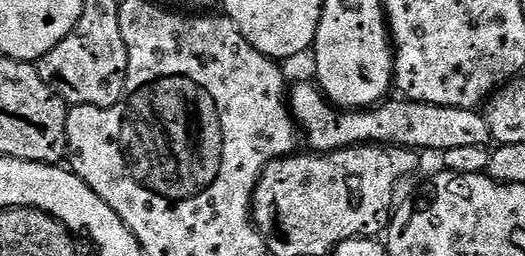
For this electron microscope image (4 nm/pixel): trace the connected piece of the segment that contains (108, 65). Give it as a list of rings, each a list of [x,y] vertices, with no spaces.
[[[75,30],[75,34],[68,33],[67,38],[60,40],[48,54],[36,61],[37,73],[43,78],[43,82],[47,82],[47,86],[57,91],[70,106],[86,104],[109,108],[112,104],[118,104],[125,95],[125,75],[129,72],[127,46],[119,38],[123,36],[79,36],[79,32]]]

